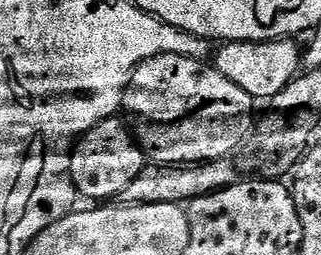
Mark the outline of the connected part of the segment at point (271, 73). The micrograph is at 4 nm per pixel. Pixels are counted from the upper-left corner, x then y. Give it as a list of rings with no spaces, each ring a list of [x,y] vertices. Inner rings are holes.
[[[292,38],[283,40],[233,40],[219,45],[214,52],[214,66],[223,76],[230,78],[234,86],[242,86],[253,101],[271,101],[290,81],[302,71],[302,48]]]

